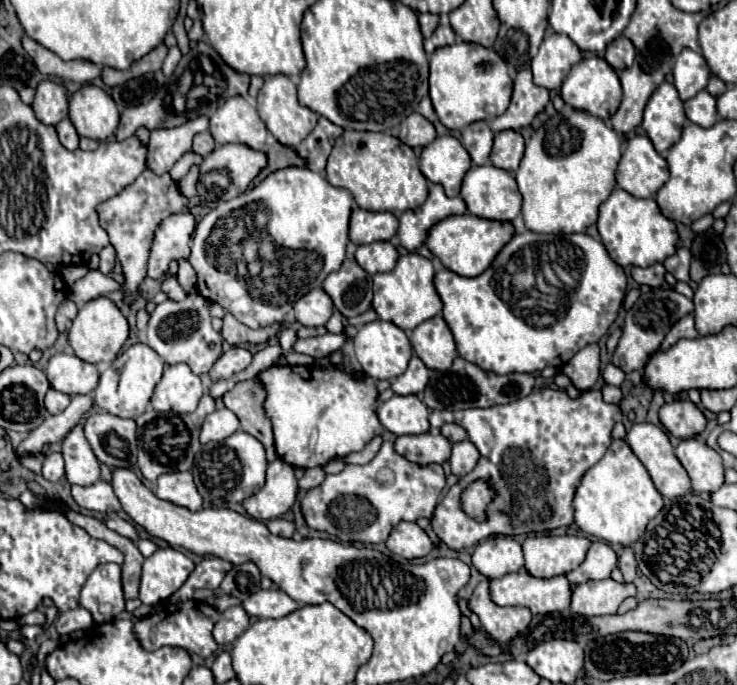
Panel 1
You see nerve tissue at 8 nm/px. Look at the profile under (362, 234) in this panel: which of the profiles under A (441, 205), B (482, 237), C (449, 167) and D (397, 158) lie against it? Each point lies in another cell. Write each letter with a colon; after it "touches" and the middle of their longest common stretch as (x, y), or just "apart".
A: touches (397, 225)
B: apart
C: apart
D: touches (375, 210)

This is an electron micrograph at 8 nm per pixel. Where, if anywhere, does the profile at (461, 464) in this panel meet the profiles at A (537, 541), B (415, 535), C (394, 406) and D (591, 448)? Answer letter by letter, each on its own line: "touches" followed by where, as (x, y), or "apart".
A: apart
B: apart
C: apart
D: touches (477, 460)

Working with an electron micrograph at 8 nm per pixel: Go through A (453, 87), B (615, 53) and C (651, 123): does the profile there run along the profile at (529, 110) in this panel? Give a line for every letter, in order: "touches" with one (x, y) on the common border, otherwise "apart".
A: touches (510, 97)
B: apart
C: apart

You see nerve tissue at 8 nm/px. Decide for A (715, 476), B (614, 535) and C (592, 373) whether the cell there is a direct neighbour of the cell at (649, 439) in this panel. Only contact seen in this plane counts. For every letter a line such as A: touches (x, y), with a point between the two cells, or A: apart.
A: touches (684, 469)
B: touches (644, 468)
C: apart

